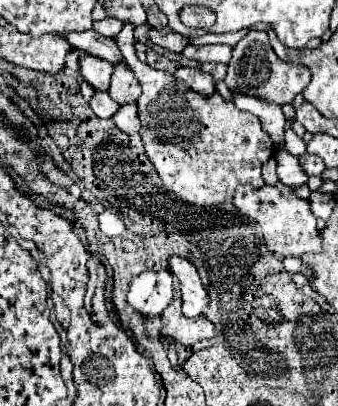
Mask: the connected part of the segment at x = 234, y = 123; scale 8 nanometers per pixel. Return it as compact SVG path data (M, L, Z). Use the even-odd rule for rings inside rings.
M124 23L124 29L122 33L118 33L116 43L126 63L136 69L138 81L142 85L142 95L136 103L142 121L140 135L146 145L146 155L164 181L166 189L186 203L208 207L226 201L230 203L238 185L262 187L264 179L260 167L274 155L274 145L270 141L270 135L262 131L258 117L240 111L232 103L226 103L220 93L202 97L190 91L186 83L174 79L172 75L154 71L148 65L140 63L136 59L134 43L130 43L132 35L134 27L130 23Z

